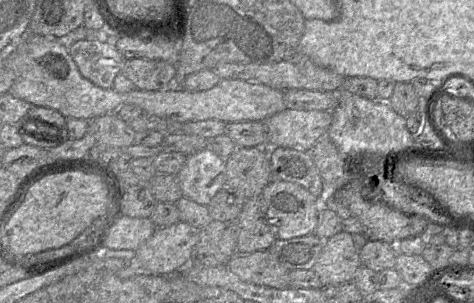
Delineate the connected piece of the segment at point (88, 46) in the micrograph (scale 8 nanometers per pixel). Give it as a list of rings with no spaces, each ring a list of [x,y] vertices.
[[[80,40],[69,45],[68,51],[81,75],[105,89],[112,88],[126,60],[114,42]]]

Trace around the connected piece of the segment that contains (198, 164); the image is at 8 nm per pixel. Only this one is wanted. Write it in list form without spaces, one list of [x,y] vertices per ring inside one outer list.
[[[205,148],[187,156],[177,177],[183,197],[207,206],[225,185],[225,159]]]

